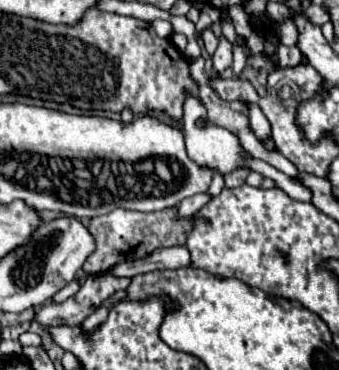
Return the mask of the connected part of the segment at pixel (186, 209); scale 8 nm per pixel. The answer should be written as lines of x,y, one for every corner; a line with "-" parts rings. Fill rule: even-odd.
196,194
196,196
192,196
192,198
184,198
184,202
178,204
178,212
180,212
180,216
192,216
192,214
196,214
202,206
206,206
210,200
212,200
210,194

